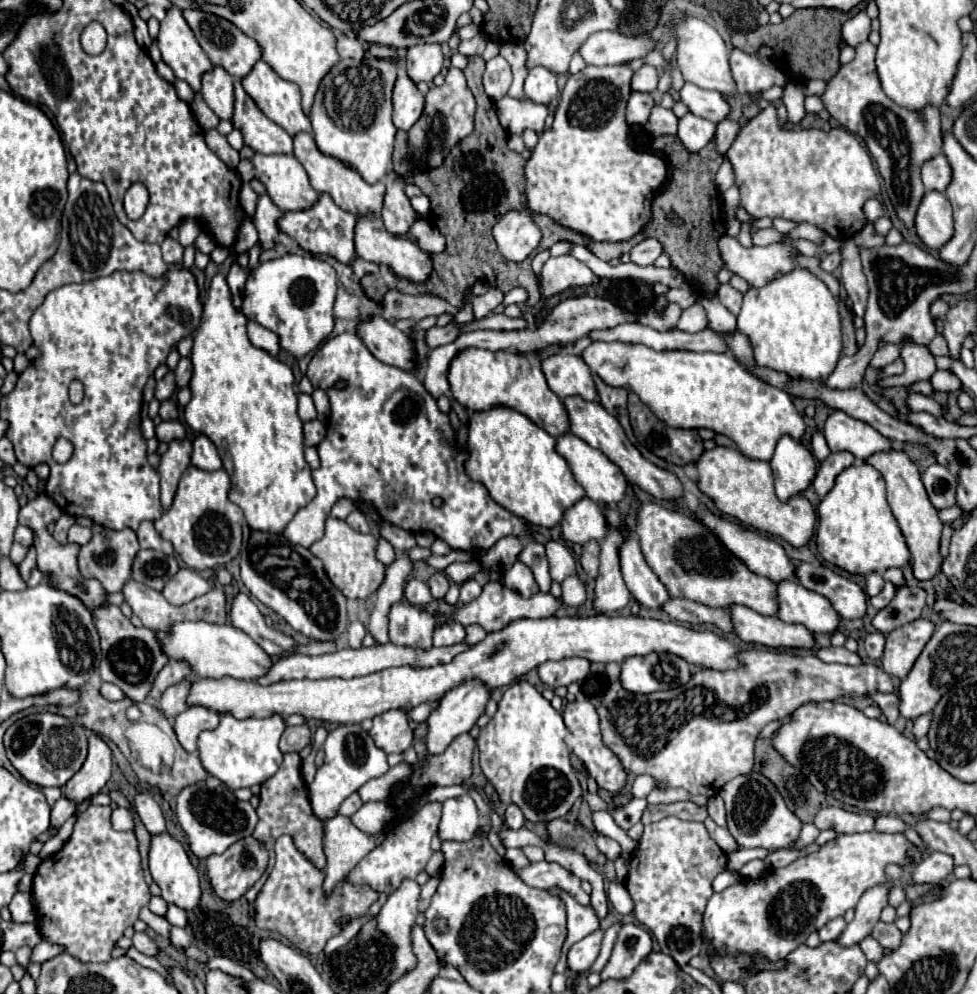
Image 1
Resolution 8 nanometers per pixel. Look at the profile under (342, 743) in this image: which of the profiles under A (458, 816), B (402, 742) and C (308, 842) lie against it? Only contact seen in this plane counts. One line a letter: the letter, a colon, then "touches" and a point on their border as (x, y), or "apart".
A: apart
B: touches (375, 743)
C: touches (310, 804)

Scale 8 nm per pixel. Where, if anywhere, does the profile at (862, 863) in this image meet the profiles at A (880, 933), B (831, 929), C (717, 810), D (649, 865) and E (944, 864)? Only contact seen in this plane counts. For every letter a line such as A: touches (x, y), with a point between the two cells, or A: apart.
A: apart
B: touches (830, 919)
C: apart
D: touches (702, 918)
E: touches (918, 862)

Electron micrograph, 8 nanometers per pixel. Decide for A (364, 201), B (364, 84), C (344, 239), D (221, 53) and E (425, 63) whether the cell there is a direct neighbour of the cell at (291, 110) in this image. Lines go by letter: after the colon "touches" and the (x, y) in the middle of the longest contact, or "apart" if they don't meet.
A: touches (303, 131)
B: touches (311, 123)
C: apart
D: touches (251, 69)
E: apart

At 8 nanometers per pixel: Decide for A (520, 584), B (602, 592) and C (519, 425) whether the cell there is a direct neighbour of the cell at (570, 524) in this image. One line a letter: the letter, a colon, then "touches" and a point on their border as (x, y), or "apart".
A: apart
B: touches (605, 535)
C: touches (568, 509)

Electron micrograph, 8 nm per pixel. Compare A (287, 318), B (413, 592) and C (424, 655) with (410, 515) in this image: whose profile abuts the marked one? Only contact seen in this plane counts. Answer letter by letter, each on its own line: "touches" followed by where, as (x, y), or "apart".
A: touches (321, 343)
B: apart
C: apart

